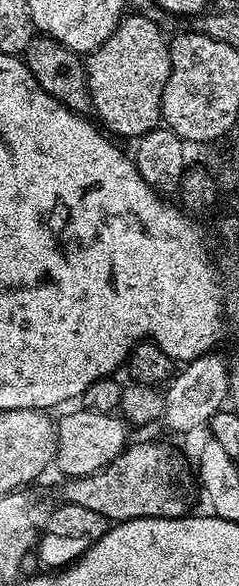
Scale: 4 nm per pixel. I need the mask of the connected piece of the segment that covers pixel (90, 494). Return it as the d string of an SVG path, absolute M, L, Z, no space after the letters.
M146 440L143 444L131 443L112 462L87 476L75 476L65 481L61 499L68 504L85 506L87 510L96 510L107 522L121 522L136 518L164 518L165 516L184 516L191 511L190 492L186 489L186 468L182 465L182 456L170 444L157 444Z

